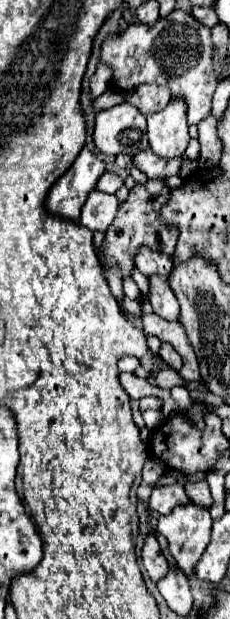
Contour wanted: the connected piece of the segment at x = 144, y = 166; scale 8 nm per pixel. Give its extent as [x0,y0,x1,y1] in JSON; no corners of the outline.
[133,150,183,180]

